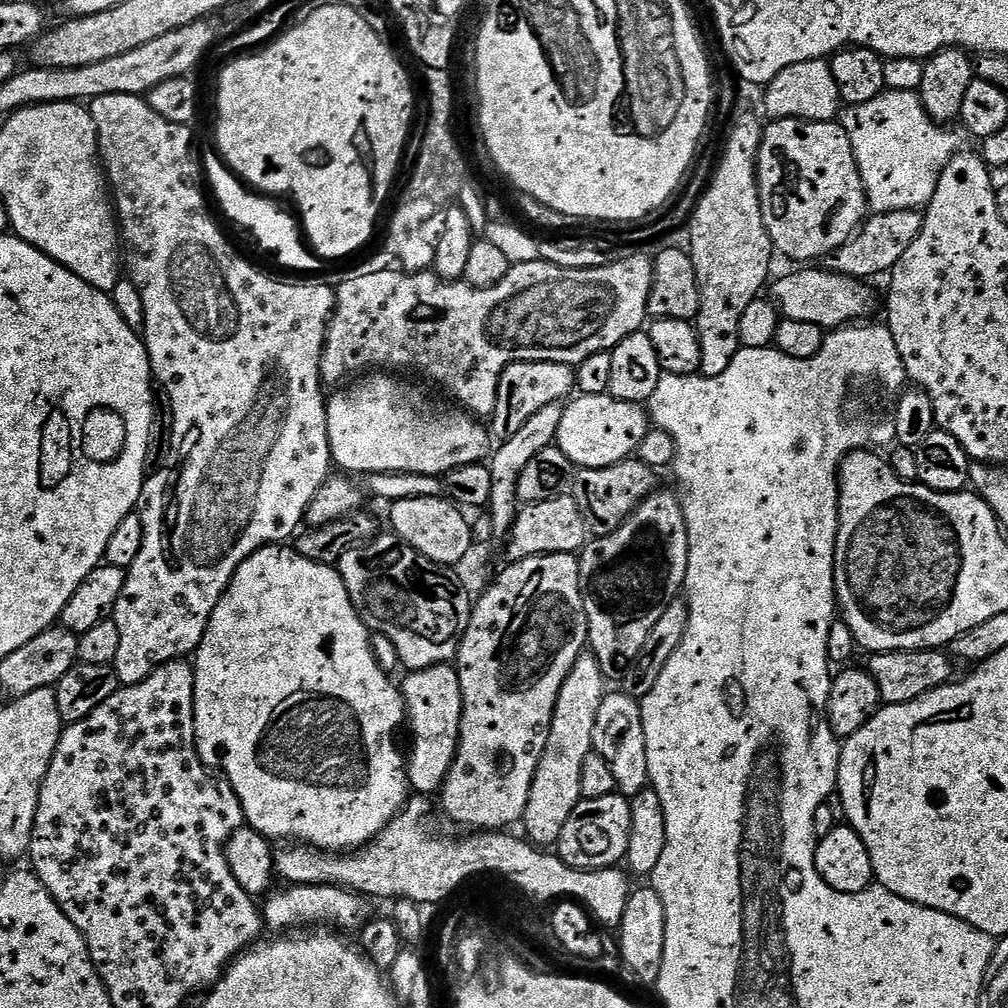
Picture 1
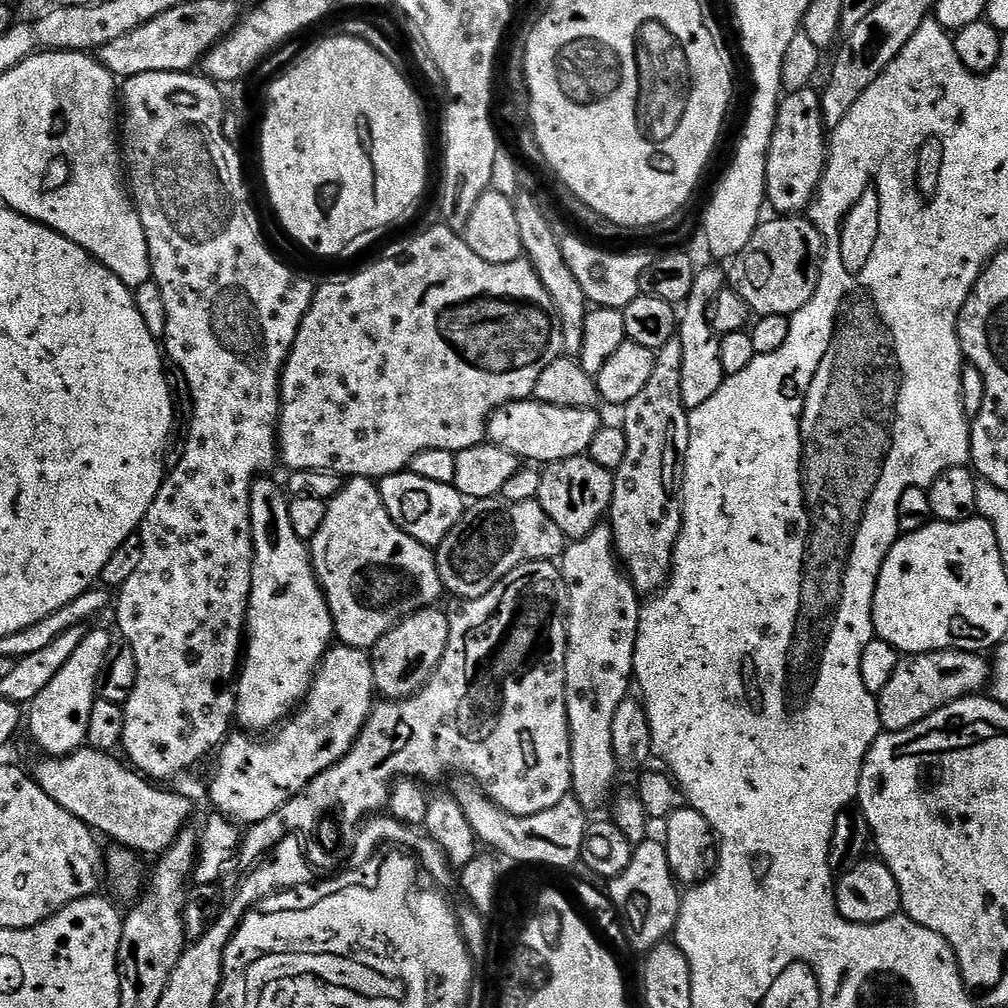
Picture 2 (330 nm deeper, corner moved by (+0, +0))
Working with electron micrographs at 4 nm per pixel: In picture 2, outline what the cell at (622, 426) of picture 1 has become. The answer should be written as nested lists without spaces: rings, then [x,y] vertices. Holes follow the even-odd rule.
[[[535,398],[515,400],[492,413],[487,439],[520,457],[521,461],[533,460],[531,463],[536,466],[557,464],[559,460],[587,453],[590,442],[594,442],[594,434],[598,434],[602,426],[598,413],[596,408],[559,408]]]

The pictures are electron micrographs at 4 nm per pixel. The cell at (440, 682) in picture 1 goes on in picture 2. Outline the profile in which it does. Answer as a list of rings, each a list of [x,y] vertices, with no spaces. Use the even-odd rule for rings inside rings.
[[[433,606],[410,613],[404,619],[399,620],[370,650],[376,690],[384,700],[412,699],[424,687],[424,683],[433,676],[436,667],[442,662],[442,654],[446,654],[446,646],[450,638],[450,622],[447,611],[441,610],[439,612],[438,609],[439,607]]]

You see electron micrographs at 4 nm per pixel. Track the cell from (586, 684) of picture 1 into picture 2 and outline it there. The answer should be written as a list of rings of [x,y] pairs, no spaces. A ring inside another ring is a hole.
[[[600,523],[594,530],[590,530],[590,534],[586,534],[580,540],[571,541],[559,557],[558,567],[564,576],[568,618],[564,697],[566,698],[568,733],[570,734],[571,795],[575,796],[581,807],[591,810],[591,808],[602,807],[604,803],[607,805],[613,795],[612,783],[616,780],[616,772],[618,773],[612,741],[614,713],[629,695],[628,683],[631,685],[634,680],[632,675],[634,646],[638,634],[642,600],[614,555],[612,529],[607,523]]]

